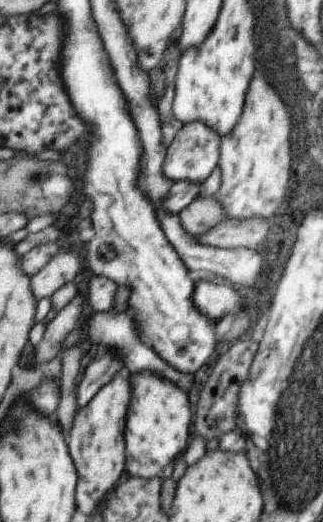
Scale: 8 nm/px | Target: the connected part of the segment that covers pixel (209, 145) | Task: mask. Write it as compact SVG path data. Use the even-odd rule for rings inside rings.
M194 121L194 123L183 125L170 146L167 147L166 161L162 165L162 171L166 177L170 177L172 184L178 183L178 181L202 184L217 167L220 145L221 137L206 123Z

